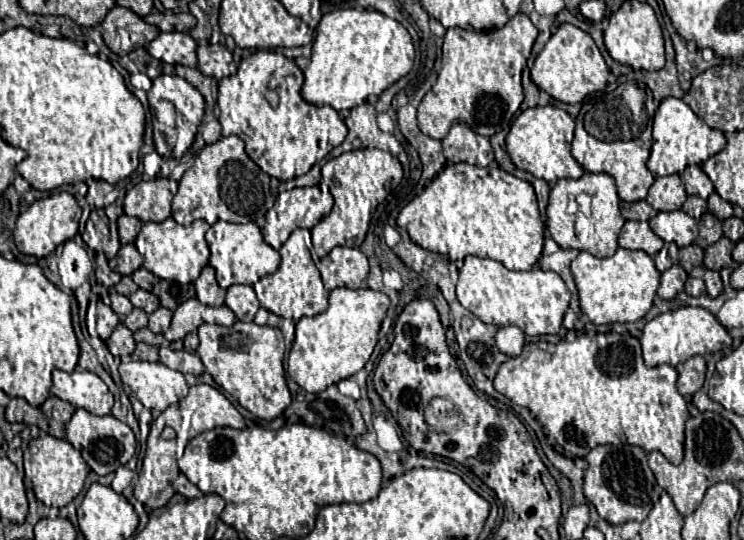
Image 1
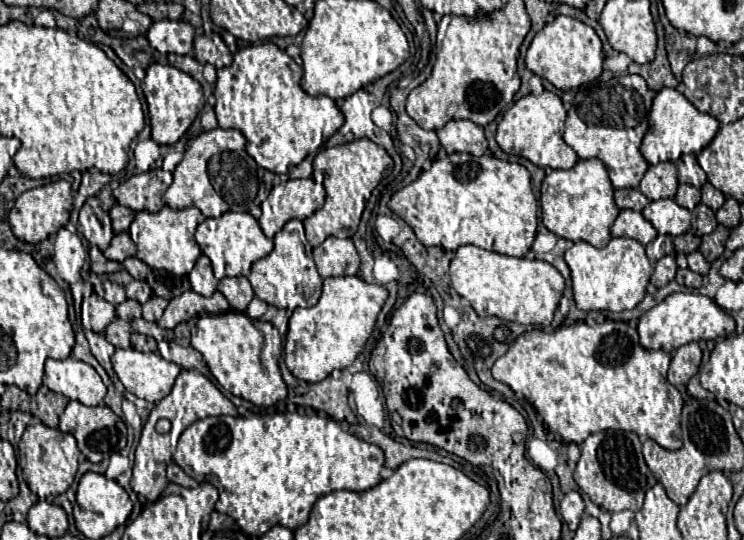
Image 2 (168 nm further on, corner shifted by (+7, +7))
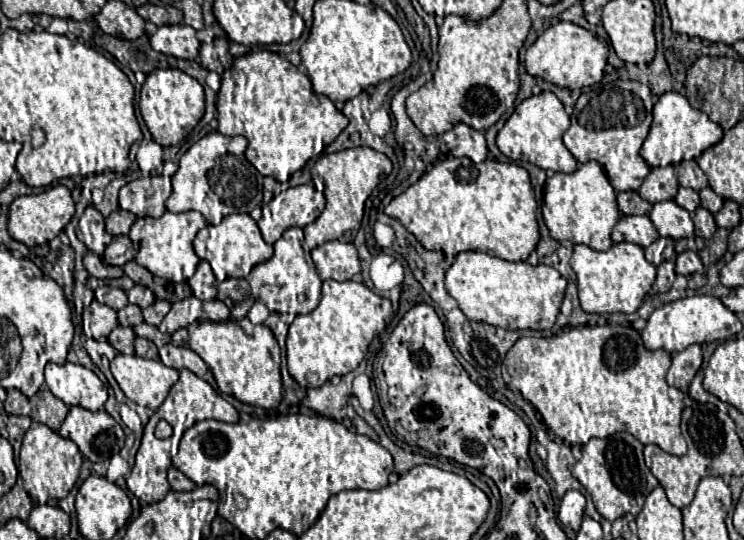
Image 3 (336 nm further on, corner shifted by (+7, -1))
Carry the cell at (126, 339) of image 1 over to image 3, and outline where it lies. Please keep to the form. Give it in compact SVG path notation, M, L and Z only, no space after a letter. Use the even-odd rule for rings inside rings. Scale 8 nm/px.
M118 325L118 327L110 333L110 337L108 337L110 345L112 345L116 351L124 353L124 355L132 355L132 353L134 353L134 339L136 339L134 329L132 329L132 327L122 327L122 325Z

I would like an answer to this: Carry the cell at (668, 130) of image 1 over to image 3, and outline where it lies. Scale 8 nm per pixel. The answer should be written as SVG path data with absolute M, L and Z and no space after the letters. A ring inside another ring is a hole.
M676 91L660 95L660 99L654 105L652 117L654 119L650 125L650 133L644 139L644 145L640 149L640 155L650 167L666 167L666 165L680 163L684 159L698 159L702 151L716 145L724 135L718 123L710 121L704 111L694 109L688 103L688 99Z

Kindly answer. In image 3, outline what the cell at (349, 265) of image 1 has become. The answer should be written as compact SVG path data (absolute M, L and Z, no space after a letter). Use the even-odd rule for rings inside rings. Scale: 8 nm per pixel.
M328 241L312 251L312 259L320 279L324 281L326 279L346 281L360 273L360 259L352 243Z

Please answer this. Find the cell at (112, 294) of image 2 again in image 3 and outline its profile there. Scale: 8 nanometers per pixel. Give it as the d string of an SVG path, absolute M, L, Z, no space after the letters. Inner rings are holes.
M110 289L106 293L106 305L118 311L118 309L122 309L122 307L128 305L128 297L126 297L126 293L122 289Z

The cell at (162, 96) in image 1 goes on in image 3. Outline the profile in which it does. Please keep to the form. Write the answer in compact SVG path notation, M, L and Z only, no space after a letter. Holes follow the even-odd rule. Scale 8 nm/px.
M154 69L140 91L140 113L152 137L162 147L180 143L204 115L204 89L202 85L180 69Z

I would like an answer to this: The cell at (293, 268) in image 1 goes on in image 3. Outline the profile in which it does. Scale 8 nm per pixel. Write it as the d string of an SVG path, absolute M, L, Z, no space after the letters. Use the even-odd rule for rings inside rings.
M286 229L284 235L274 243L274 255L268 261L256 265L248 275L248 283L256 301L264 303L272 313L278 315L296 317L302 313L310 313L318 307L322 297L322 279L318 277L314 263L306 261L300 235L300 229Z

